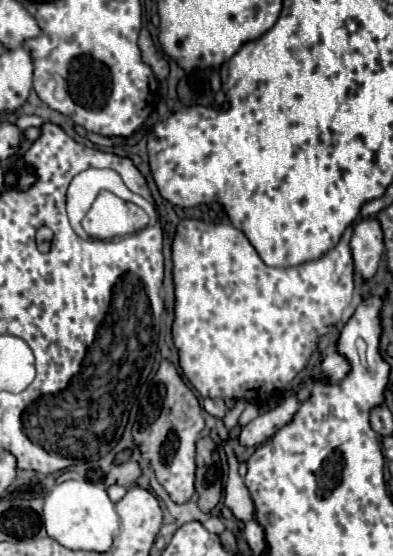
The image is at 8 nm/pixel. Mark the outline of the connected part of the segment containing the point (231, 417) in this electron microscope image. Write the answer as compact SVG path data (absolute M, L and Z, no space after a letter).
M237 402L235 404L235 408L233 410L229 410L227 414L225 414L225 418L223 418L223 424L225 424L225 428L233 428L235 424L237 424L237 418L239 418L239 414L243 412L243 408L245 408L245 402Z

